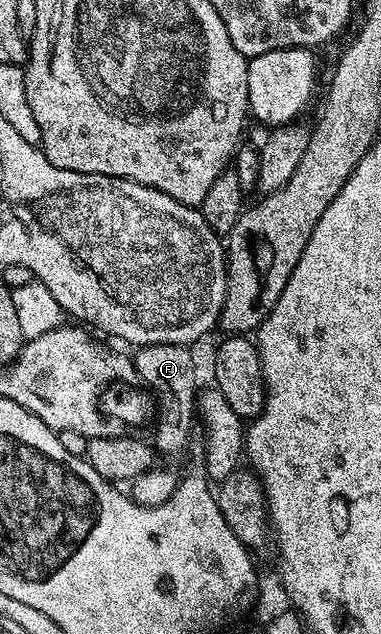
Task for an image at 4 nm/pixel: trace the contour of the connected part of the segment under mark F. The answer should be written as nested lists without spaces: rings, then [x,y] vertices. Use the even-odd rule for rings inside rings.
[[[151,344],[138,347],[134,352],[137,353],[132,353],[131,359],[137,368],[140,383],[155,397],[157,429],[153,432],[152,443],[158,453],[166,452],[173,456],[188,446],[193,424],[195,428],[199,395],[197,364],[189,353],[192,351],[183,344]]]

